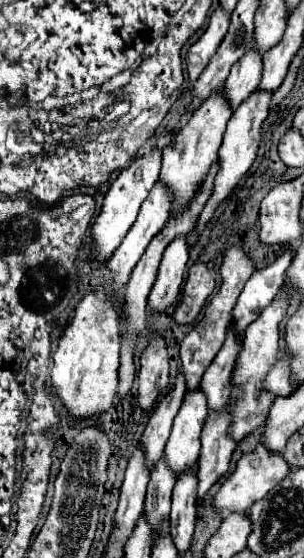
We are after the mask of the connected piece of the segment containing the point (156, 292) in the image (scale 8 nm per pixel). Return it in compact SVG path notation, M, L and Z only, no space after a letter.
M186 236L174 238L170 246L164 250L158 278L152 286L152 292L148 296L148 308L150 316L156 316L160 310L170 306L172 302L178 300L182 280L184 280L184 270L188 262L188 246L186 246Z

